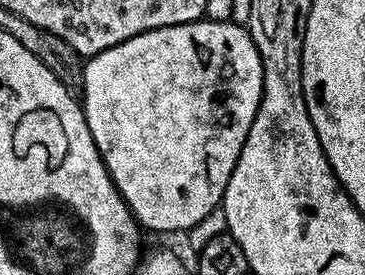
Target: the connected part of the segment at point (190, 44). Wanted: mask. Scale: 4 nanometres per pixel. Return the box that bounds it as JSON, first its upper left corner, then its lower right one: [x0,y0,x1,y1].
[82,19,264,233]

